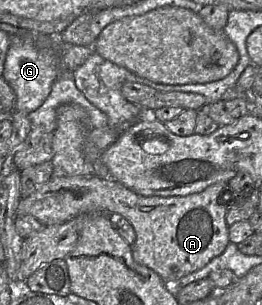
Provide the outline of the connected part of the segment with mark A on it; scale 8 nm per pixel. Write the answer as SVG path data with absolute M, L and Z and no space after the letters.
M63 104L56 112L57 126L53 132L53 157L51 163L54 175L31 195L20 198L17 204L17 215L30 215L43 225L55 225L68 221L76 216L90 213L119 214L132 225L136 239L131 247L135 262L156 272L161 279L171 286L220 255L230 243L228 225L225 216L228 207L220 201L220 195L227 190L227 182L219 182L208 186L199 193L187 196L142 196L111 178L100 178L92 175L92 165L84 154L87 134L90 130L87 113L75 104Z

